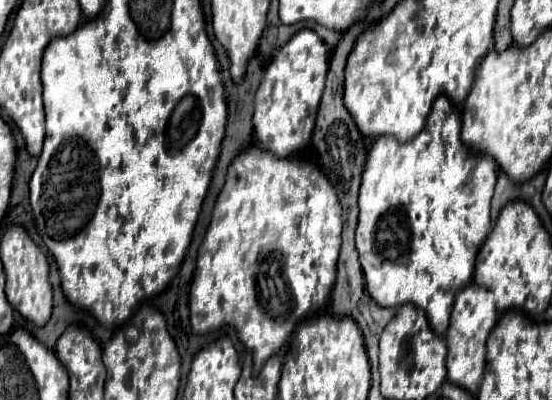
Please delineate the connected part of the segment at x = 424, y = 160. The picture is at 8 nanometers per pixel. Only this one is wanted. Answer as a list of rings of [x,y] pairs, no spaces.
[[[437,97],[423,131],[409,143],[383,135],[375,139],[359,193],[357,251],[365,275],[365,287],[381,307],[417,305],[429,317],[433,333],[445,335],[453,297],[471,283],[477,249],[481,249],[491,227],[491,197],[497,181],[497,163],[489,155],[469,153],[461,145],[461,119],[447,97]]]

